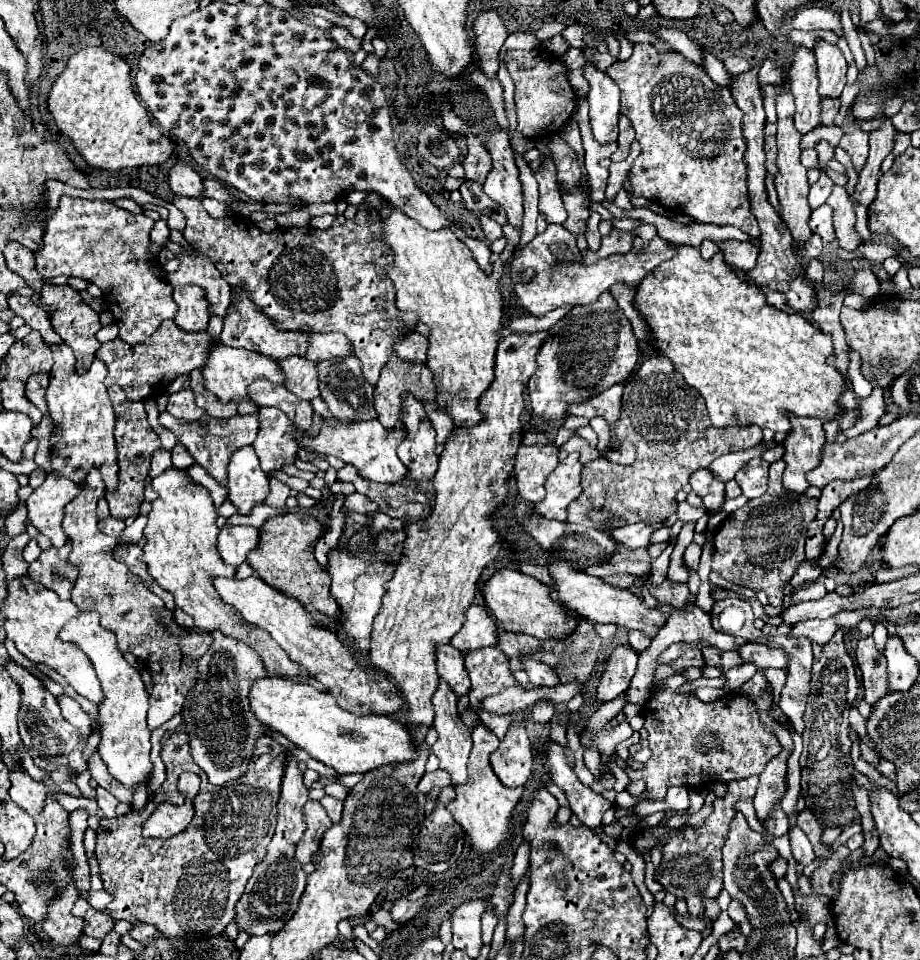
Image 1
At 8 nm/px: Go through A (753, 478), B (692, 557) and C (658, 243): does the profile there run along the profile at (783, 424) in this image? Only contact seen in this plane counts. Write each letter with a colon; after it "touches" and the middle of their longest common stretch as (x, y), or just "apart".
A: apart
B: apart
C: touches (658, 265)

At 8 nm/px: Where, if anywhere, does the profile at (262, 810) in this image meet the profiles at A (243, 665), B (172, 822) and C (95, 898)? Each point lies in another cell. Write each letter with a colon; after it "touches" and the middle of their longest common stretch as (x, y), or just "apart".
A: touches (198, 764)
B: touches (152, 813)
C: touches (110, 894)

